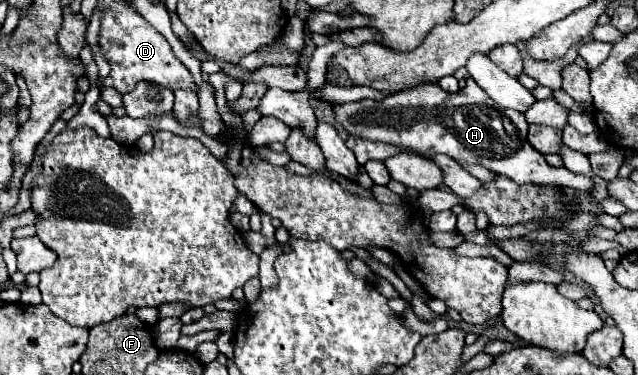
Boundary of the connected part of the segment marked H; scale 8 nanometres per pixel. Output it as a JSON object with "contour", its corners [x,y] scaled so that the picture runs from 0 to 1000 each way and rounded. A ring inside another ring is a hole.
{"contour":[[[737,203],[730,235],[702,251],[687,224],[658,224],[646,240],[621,245],[599,272],[561,267],[527,277],[527,320],[552,357],[577,373],[633,389],[639,405],[658,416],[702,411],[718,432],[752,437],[768,459],[790,464],[809,491],[850,491],[850,496],[890,496],[900,507],[928,507],[928,480],[900,464],[890,448],[865,448],[856,437],[853,411],[843,411],[824,368],[828,325],[812,293],[787,293]]]}

